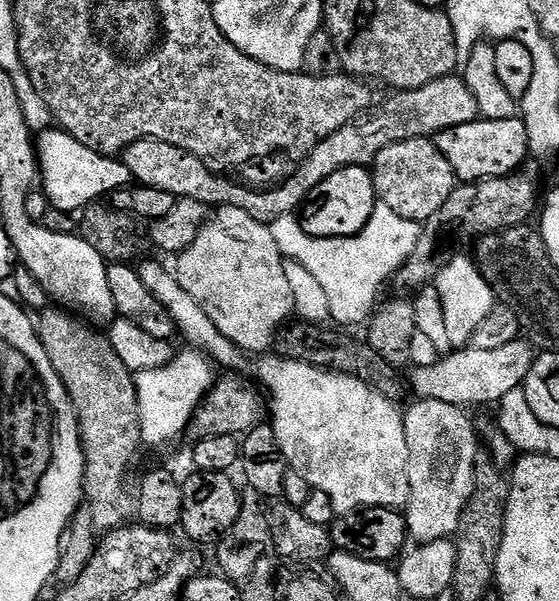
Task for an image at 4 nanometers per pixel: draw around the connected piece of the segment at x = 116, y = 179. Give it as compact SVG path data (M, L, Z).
M49 129L39 132L35 140L38 160L38 179L44 183L43 198L53 208L60 211L83 212L89 203L95 203L111 196L113 191L129 186L133 182L132 173L119 158L99 155L94 149L82 145L65 131Z

